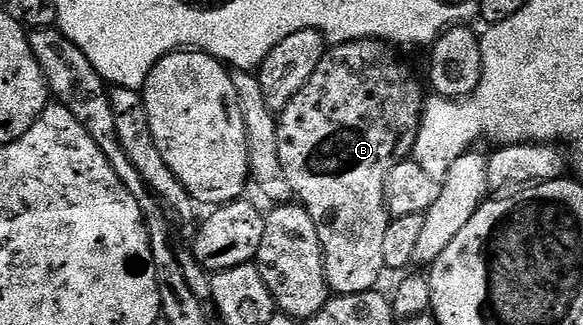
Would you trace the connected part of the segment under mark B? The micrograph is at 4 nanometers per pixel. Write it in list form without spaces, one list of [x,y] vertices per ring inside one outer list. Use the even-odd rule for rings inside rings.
[[[350,40],[347,44],[333,45],[322,57],[320,66],[308,78],[308,82],[296,93],[282,109],[277,117],[278,122],[278,153],[280,166],[290,183],[290,191],[308,209],[310,217],[318,226],[318,237],[322,243],[322,257],[326,263],[326,282],[330,285],[331,293],[347,296],[360,294],[377,289],[378,279],[384,275],[384,234],[392,219],[386,210],[386,179],[401,160],[407,159],[414,148],[415,138],[418,136],[418,124],[422,121],[424,95],[422,84],[414,77],[414,72],[398,57],[399,49],[391,46],[385,40]]]

